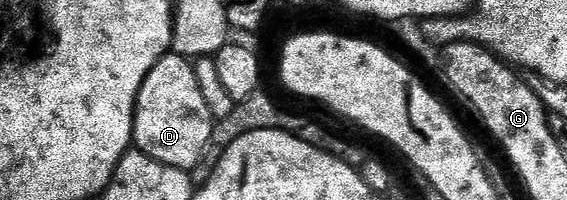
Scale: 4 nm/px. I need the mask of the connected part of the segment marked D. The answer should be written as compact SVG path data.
M175 52L165 54L162 60L158 60L158 64L154 64L154 68L150 68L136 97L136 115L132 129L135 149L162 164L191 172L204 159L206 144L212 135L213 125L214 119L210 108L206 108L206 99L202 96L202 92L198 92L198 76L195 65L185 55Z

